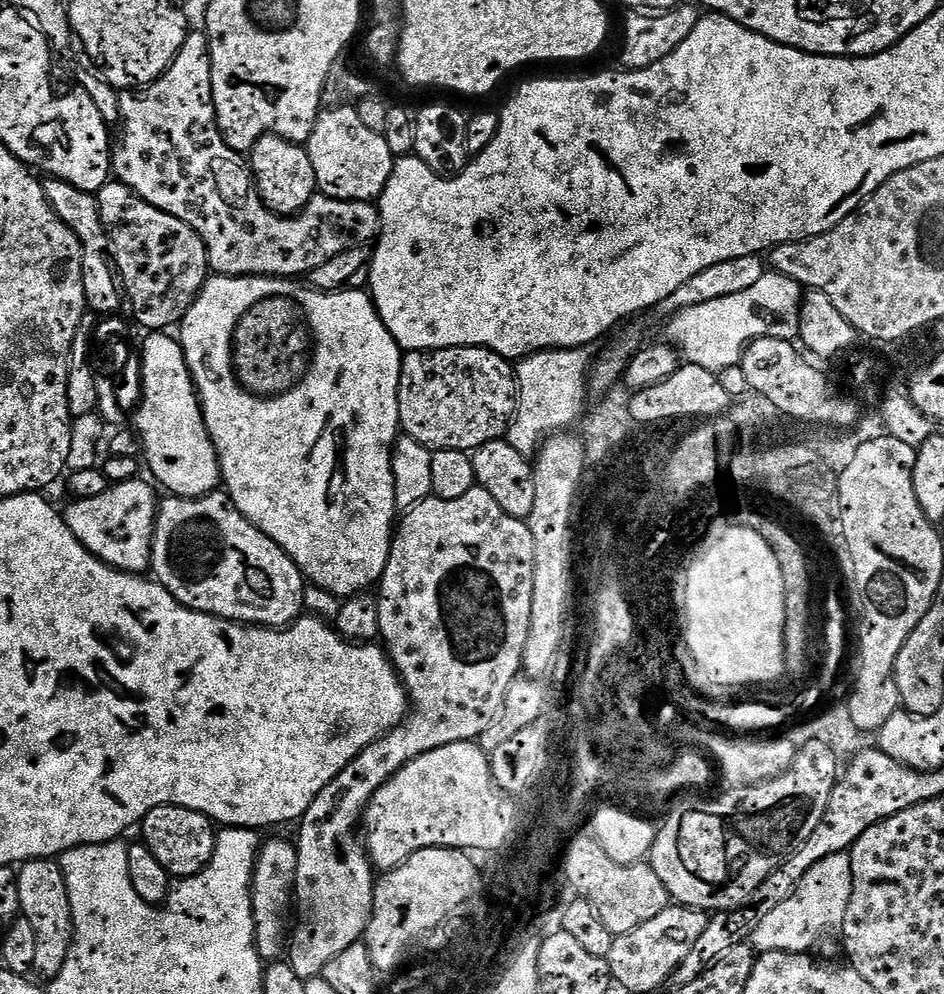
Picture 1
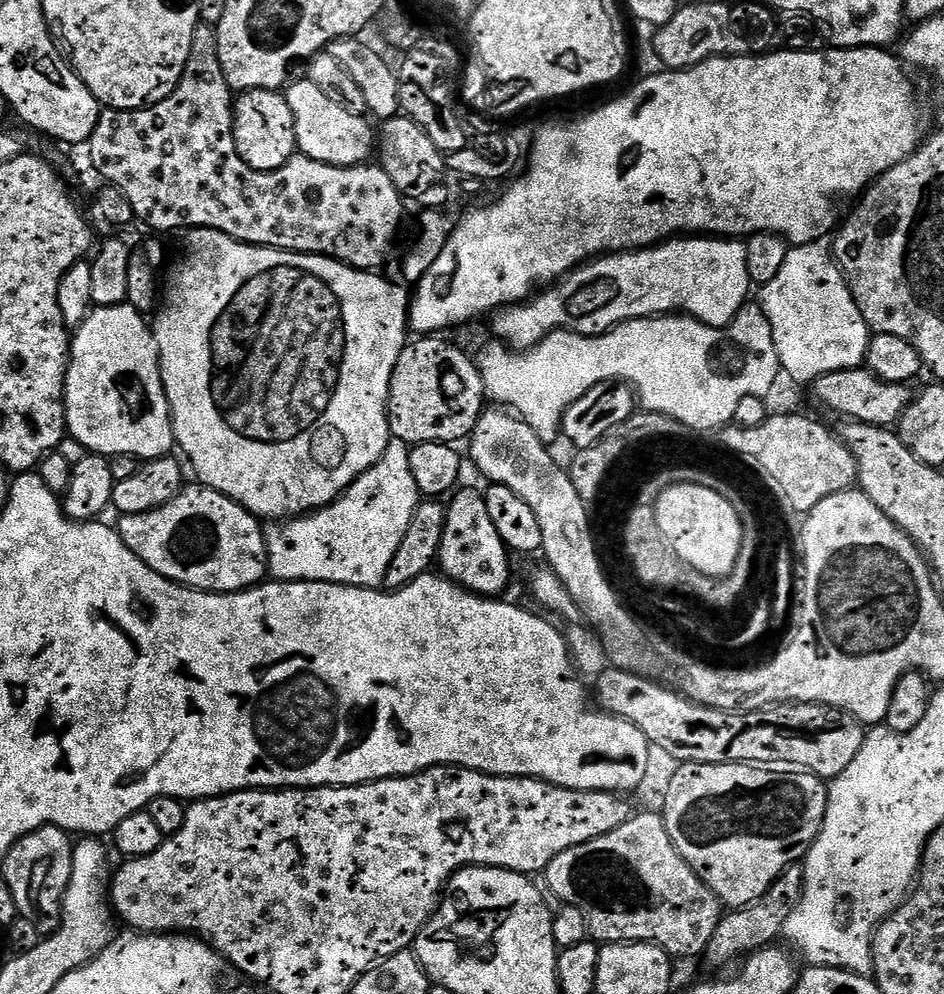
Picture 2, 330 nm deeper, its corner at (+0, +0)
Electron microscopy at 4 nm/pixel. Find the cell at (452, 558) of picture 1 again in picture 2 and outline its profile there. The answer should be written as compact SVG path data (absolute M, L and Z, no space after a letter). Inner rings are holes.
M461 487L446 504L448 513L440 543L438 568L461 588L477 592L479 596L496 598L504 594L512 580L513 557L510 555L510 549L502 542L502 534L498 534L489 511L486 510L484 492L463 488Z

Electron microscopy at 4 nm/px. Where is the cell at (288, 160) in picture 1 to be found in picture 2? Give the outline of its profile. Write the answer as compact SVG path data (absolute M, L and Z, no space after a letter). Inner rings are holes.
M250 90L249 92L239 93L235 97L232 110L232 129L234 130L234 146L246 162L259 172L273 172L290 162L290 158L297 155L296 131L294 130L294 110L290 110L287 95L283 91L277 90Z

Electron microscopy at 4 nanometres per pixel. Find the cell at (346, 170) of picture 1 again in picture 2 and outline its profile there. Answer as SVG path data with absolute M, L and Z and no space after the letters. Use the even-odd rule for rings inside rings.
M309 78L289 83L286 89L288 105L294 110L296 146L301 156L314 158L314 162L326 162L330 166L349 168L355 164L367 164L373 159L378 136L367 124L363 115L350 113L326 98Z

